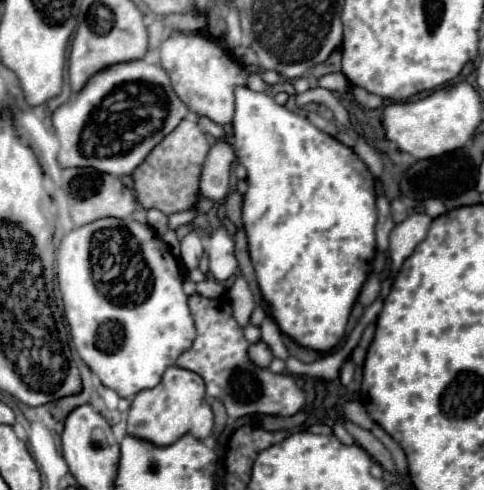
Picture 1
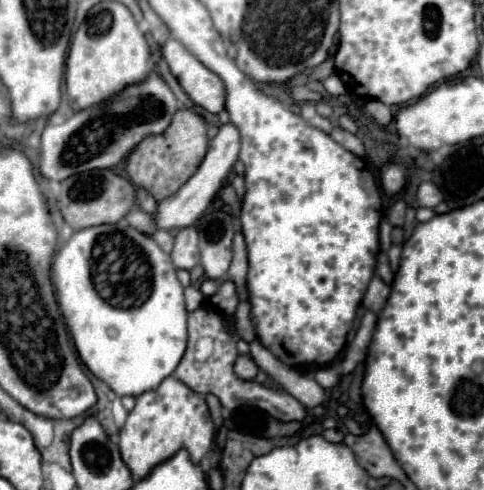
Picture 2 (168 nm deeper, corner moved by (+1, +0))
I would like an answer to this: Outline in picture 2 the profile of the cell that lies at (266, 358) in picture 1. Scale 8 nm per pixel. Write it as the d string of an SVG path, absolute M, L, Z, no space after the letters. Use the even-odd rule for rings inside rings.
M239 356L235 362L235 374L241 380L253 380L257 376L259 368L255 366L255 362L249 356Z

